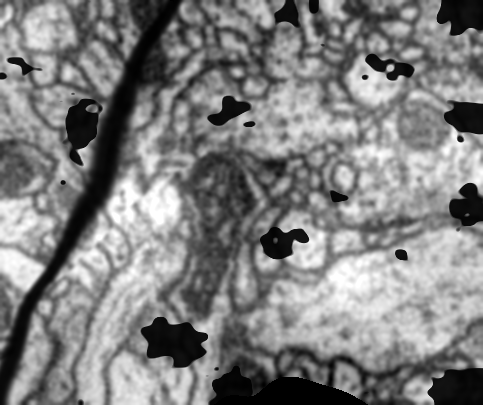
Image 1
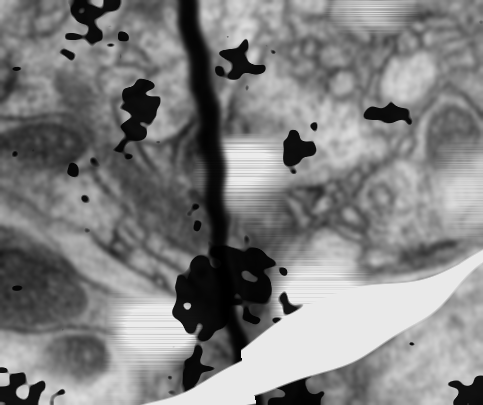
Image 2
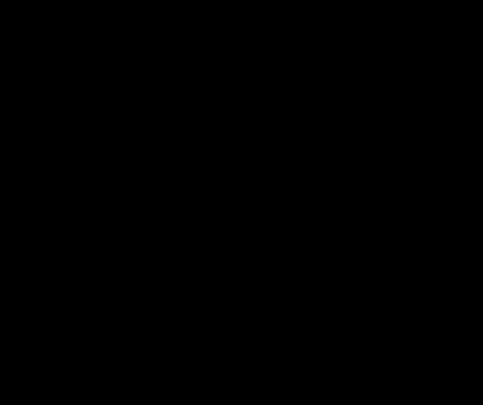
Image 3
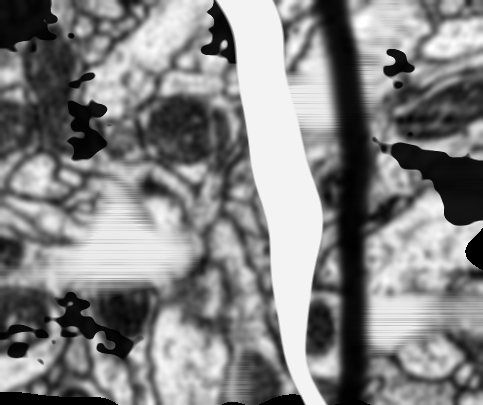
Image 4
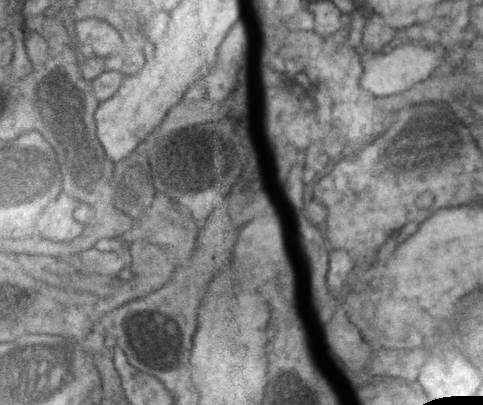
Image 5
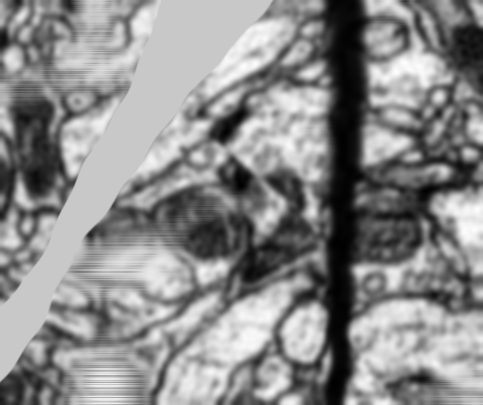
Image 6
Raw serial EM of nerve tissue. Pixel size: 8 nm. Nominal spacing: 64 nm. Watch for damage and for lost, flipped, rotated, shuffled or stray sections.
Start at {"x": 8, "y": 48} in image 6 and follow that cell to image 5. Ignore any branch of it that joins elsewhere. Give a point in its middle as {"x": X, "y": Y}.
{"x": 37, "y": 47}

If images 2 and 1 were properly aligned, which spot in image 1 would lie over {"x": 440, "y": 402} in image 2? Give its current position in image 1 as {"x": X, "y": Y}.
{"x": 368, "y": 340}

